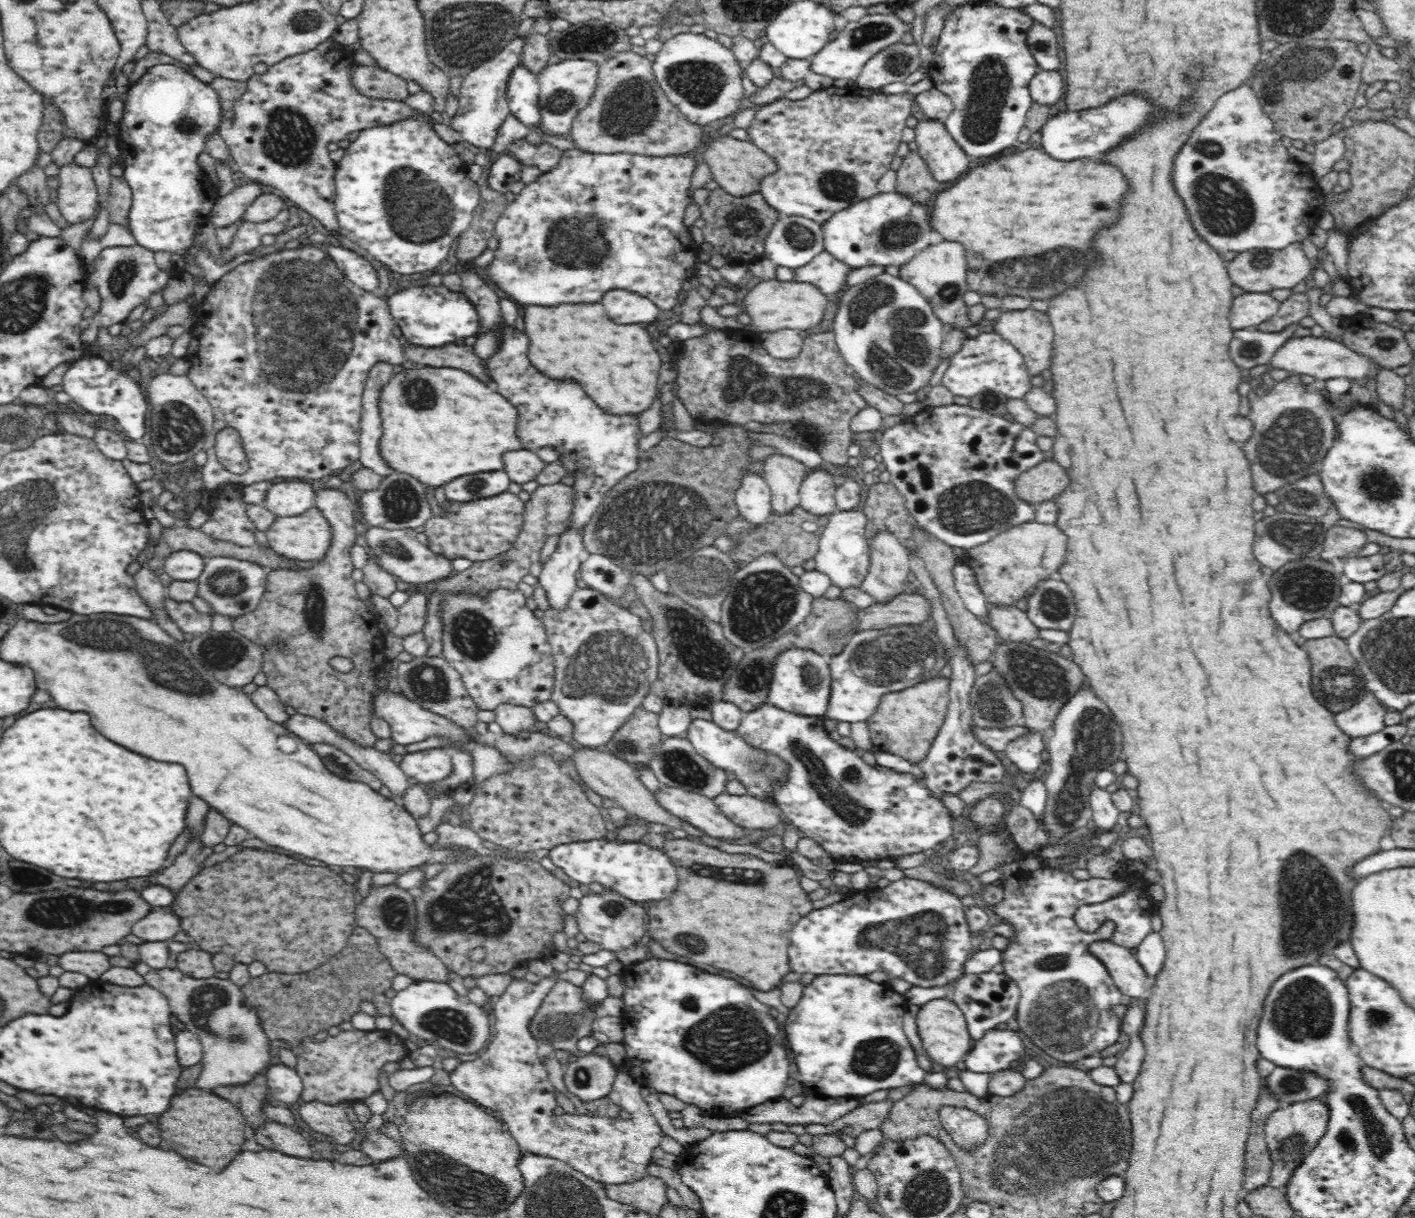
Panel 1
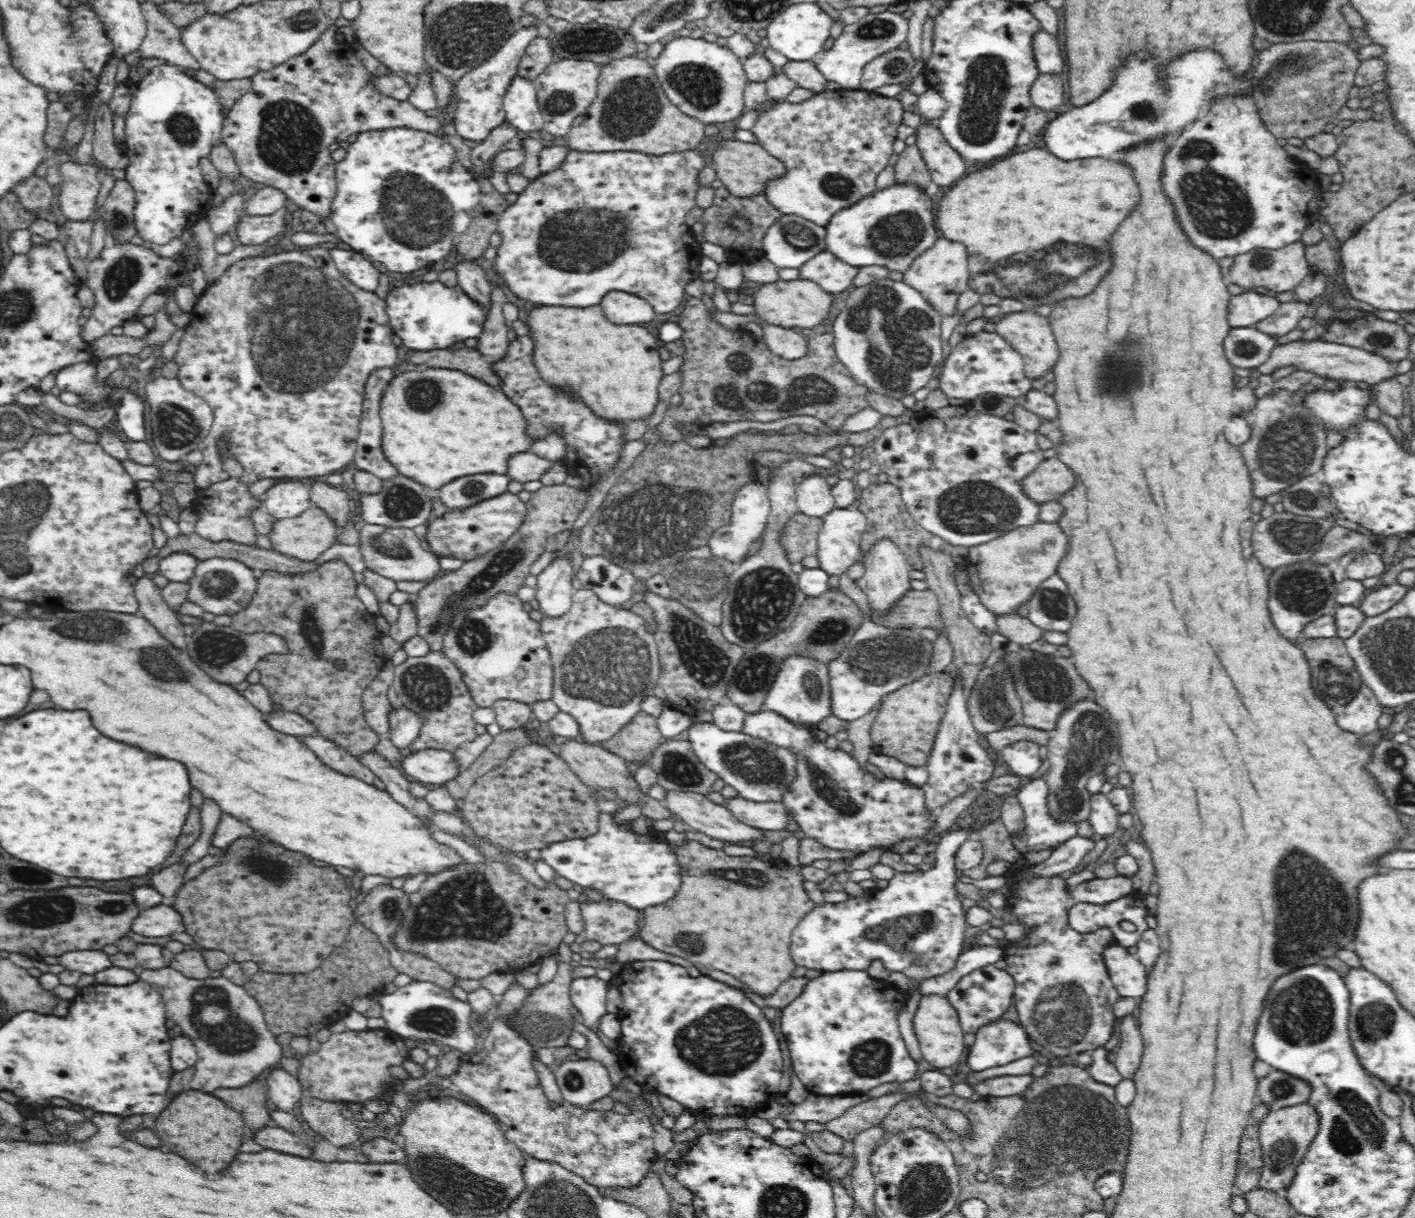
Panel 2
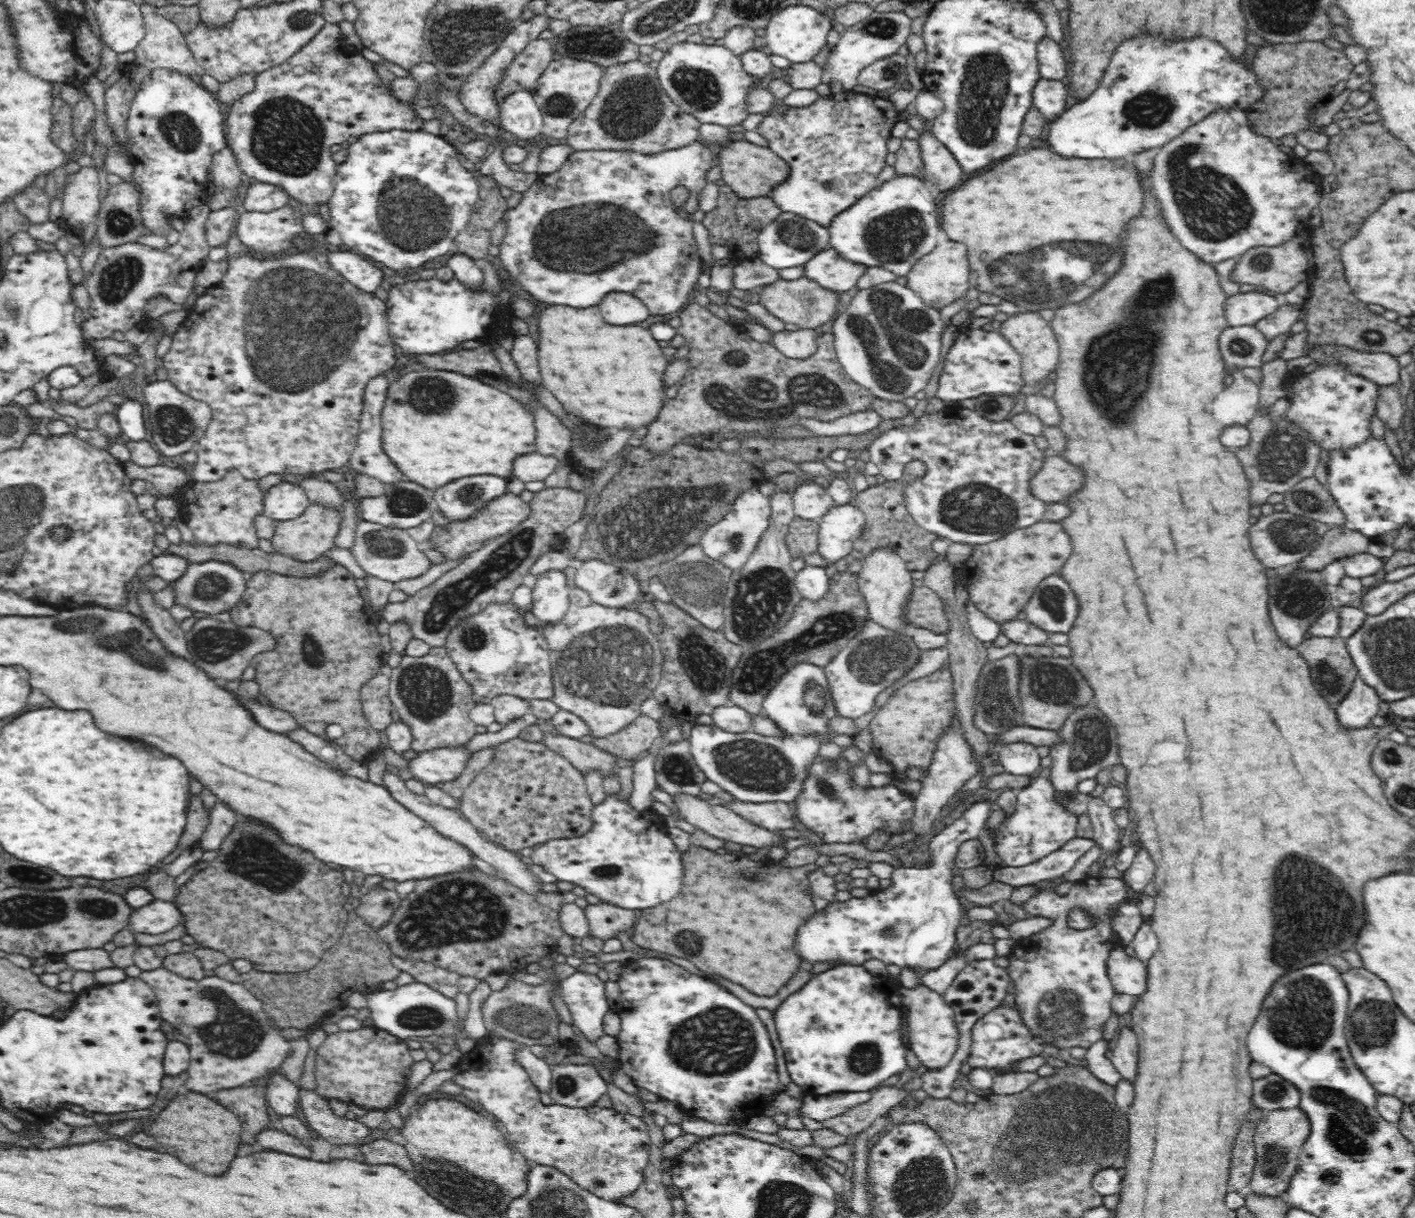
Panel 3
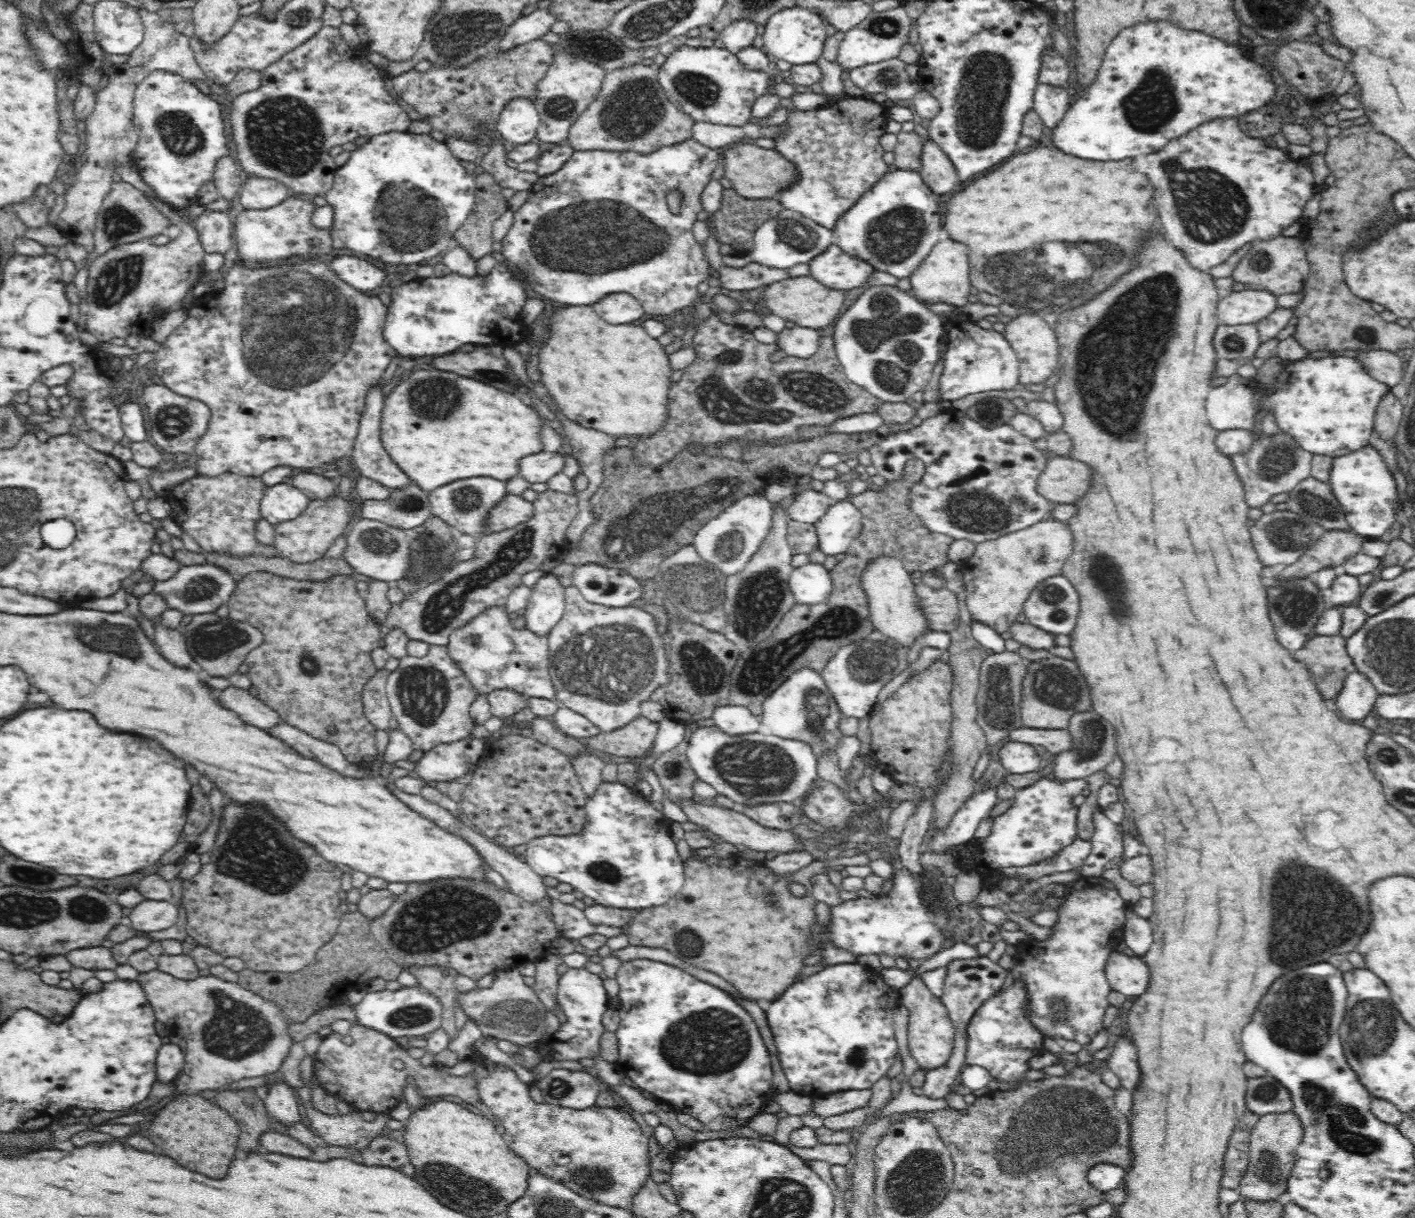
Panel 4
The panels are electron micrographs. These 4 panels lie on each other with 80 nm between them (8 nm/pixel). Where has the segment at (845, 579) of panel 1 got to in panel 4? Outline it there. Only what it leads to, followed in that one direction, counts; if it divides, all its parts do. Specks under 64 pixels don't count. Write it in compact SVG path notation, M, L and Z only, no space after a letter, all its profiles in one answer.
M838 500L828 507L819 522L813 525L819 541L818 549L825 555L846 553L861 532L861 514L850 500Z

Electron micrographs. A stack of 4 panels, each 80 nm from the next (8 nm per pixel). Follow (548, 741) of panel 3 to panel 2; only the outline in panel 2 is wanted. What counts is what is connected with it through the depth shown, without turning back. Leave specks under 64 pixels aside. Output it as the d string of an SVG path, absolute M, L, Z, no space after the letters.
M567 739L566 742L560 743L560 746L558 745L558 752L568 763L568 766L576 771L577 775L591 787L594 784L597 784L600 788L613 786L618 791L618 797L628 801L628 803L636 803L643 798L642 793L638 791L636 782L634 782L632 775L629 774L626 768L626 760L611 751L607 751L600 744L590 743L583 739L579 741Z

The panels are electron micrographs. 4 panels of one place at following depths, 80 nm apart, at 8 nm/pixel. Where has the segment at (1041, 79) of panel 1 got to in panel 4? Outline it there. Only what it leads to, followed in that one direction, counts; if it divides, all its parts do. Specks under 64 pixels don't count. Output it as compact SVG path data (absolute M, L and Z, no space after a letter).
M1039 84L1033 98L1033 111L1046 128L1056 128L1072 104L1073 94L1062 88Z

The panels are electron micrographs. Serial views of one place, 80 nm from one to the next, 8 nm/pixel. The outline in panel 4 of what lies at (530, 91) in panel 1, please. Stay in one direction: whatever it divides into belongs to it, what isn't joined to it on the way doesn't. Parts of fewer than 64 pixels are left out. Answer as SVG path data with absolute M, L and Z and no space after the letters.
M532 100L514 101L506 106L494 129L506 142L528 144L536 140L536 130L540 124L538 117Z

